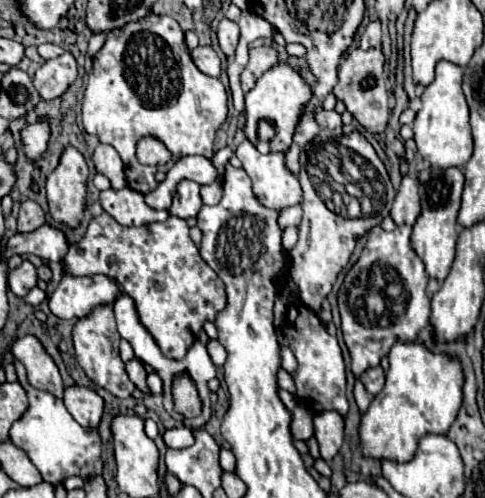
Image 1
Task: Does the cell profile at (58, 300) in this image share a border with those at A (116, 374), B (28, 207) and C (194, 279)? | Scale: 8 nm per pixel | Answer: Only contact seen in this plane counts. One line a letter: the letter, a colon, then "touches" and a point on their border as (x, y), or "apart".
A: touches (93, 309)
B: apart
C: touches (91, 275)

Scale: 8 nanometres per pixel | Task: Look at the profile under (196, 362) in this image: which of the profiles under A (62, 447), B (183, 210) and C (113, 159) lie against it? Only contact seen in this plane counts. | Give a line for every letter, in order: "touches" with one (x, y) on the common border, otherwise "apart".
A: apart
B: apart
C: apart

